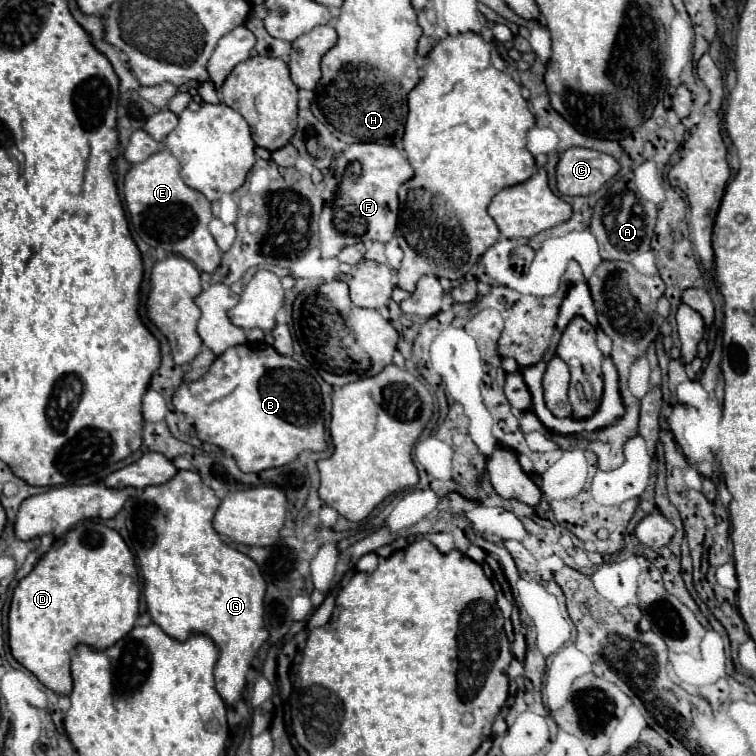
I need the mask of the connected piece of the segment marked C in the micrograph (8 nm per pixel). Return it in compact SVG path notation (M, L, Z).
M572 147L560 155L556 167L558 191L564 195L590 195L618 171L620 165L612 155L586 147Z

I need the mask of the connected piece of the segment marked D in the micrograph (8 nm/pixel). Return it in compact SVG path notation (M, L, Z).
M82 521L68 531L64 539L56 541L52 549L40 557L30 575L16 585L8 615L10 651L14 659L32 671L44 687L52 689L54 693L68 695L72 691L70 651L78 643L86 643L94 649L112 647L116 641L128 635L128 631L132 631L139 616L139 607L140 579L128 545L114 529L96 521Z

